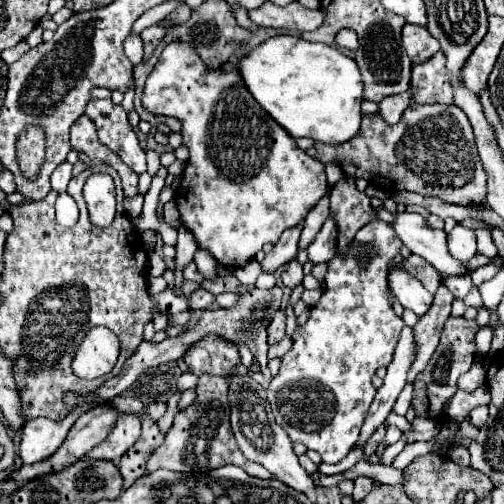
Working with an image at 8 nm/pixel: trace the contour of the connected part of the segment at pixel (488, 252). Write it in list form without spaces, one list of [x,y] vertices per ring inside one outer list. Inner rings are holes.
[[[475,229],[477,252],[487,257],[497,257],[497,247],[493,243],[489,229]]]

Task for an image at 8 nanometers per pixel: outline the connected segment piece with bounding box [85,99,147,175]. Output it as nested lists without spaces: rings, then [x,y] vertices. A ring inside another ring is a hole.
[[[93,99],[85,107],[85,115],[95,123],[99,141],[117,153],[135,173],[145,173],[145,151],[139,145],[135,129],[127,121],[123,105],[115,105],[111,99]]]

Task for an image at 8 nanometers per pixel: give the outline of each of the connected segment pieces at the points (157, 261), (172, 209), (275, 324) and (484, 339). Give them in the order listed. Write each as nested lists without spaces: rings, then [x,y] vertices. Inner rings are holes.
[[[155,251],[153,255],[149,255],[149,265],[147,265],[147,271],[151,277],[159,277],[163,271],[167,269],[165,261],[163,261],[163,255],[161,251]]]
[[[173,201],[165,203],[165,221],[167,221],[169,225],[173,225],[173,227],[181,227],[181,223],[179,223],[179,213],[177,213],[177,205],[175,205]]]
[[[279,309],[273,315],[273,319],[271,319],[269,327],[267,327],[267,343],[269,345],[277,345],[285,337],[285,319],[287,319],[287,315],[285,315],[283,309]]]
[[[485,325],[485,329],[477,331],[477,355],[487,357],[493,339],[493,325]]]

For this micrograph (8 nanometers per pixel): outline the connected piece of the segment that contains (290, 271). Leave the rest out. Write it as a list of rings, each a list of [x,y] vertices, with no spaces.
[[[293,259],[285,265],[285,285],[287,287],[297,287],[297,285],[301,285],[301,281],[303,281],[301,263],[297,259]]]

